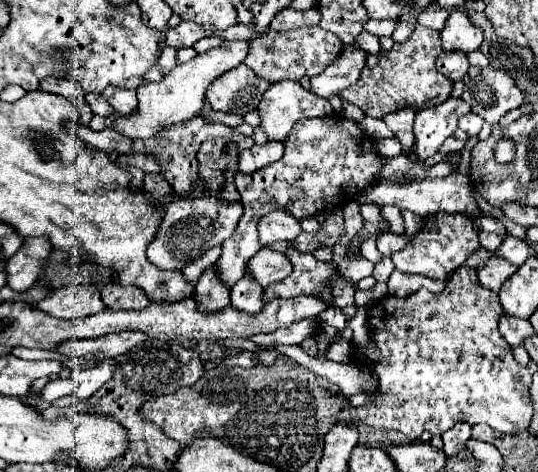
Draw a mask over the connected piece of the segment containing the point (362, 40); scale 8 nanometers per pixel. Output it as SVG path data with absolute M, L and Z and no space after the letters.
M364 31L364 33L360 33L360 35L358 35L356 45L358 45L358 47L362 47L364 51L368 51L368 53L374 53L374 55L378 55L378 53L380 53L378 37L376 37L376 35L372 35L372 33L368 33L368 31Z

